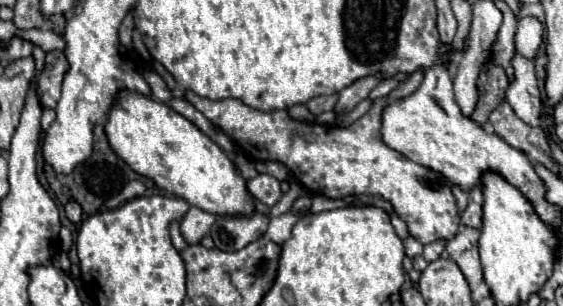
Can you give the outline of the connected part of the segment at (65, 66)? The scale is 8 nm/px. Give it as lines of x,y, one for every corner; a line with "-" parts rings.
61,50
47,52
45,68
43,68
41,76
37,78
39,96
41,96
41,102
45,108
55,108
55,104
61,96
61,84
63,84
63,76
67,70
69,70
69,62

